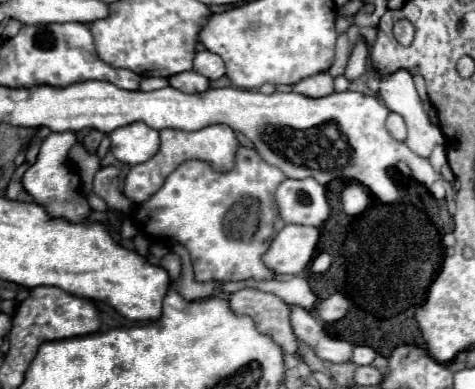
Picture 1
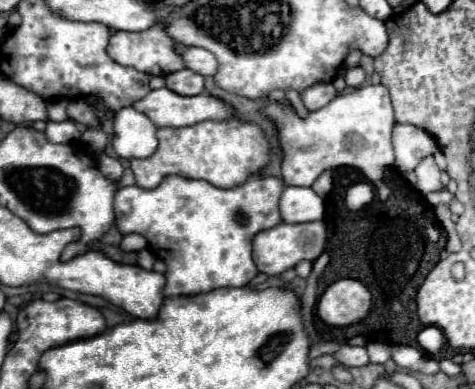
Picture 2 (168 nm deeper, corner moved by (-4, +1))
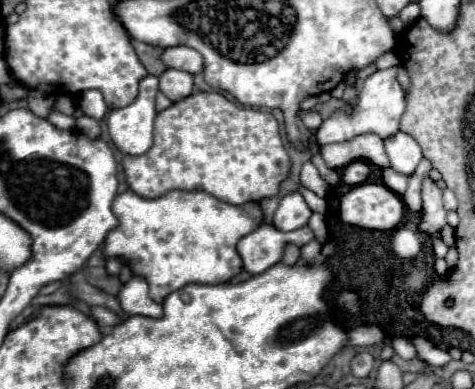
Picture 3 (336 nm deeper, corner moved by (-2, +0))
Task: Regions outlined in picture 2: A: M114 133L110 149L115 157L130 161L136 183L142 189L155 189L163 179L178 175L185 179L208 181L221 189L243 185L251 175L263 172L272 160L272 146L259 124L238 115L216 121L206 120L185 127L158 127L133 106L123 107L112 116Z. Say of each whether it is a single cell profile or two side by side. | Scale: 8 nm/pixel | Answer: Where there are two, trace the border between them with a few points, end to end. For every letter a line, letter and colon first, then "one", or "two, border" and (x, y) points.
A: two, border (157, 128), (155, 132), (157, 145), (154, 151), (144, 158), (129, 160)

